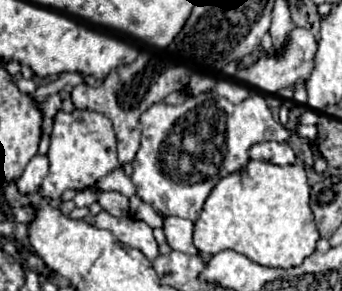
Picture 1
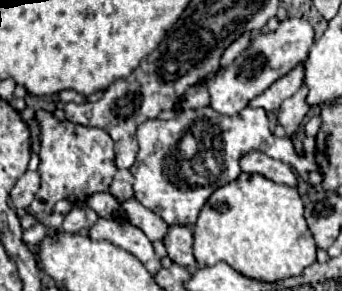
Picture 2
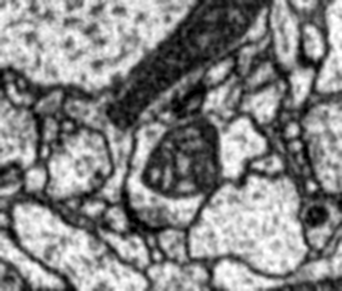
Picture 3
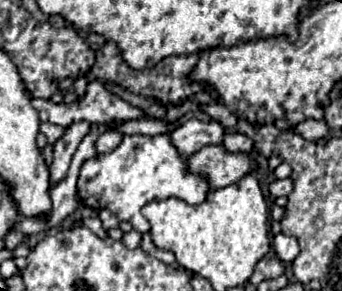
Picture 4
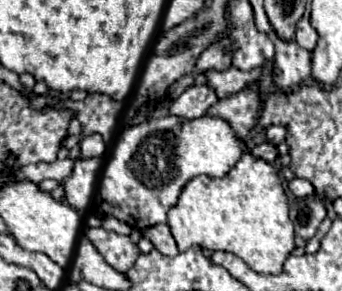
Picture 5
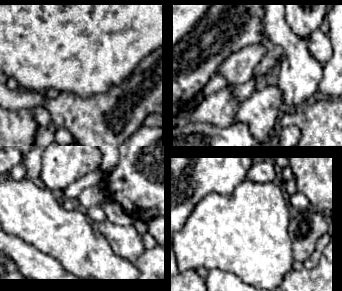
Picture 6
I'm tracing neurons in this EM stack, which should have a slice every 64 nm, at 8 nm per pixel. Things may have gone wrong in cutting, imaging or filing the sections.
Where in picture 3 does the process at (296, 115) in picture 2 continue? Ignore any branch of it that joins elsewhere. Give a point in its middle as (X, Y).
(301, 75)

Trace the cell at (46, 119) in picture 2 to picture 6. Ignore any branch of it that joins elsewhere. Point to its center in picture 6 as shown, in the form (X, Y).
(69, 156)

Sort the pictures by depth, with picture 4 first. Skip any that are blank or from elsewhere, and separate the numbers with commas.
4, 5, 6, 3, 1, 2

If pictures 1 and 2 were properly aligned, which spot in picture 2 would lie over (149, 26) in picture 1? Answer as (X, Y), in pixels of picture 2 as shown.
(159, 2)

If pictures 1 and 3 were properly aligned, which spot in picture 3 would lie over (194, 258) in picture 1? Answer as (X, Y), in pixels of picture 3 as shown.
(190, 268)

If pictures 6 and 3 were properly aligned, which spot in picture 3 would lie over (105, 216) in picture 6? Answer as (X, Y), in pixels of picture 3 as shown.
(112, 228)

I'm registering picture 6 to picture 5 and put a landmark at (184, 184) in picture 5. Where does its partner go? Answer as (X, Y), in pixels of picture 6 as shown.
(189, 203)

